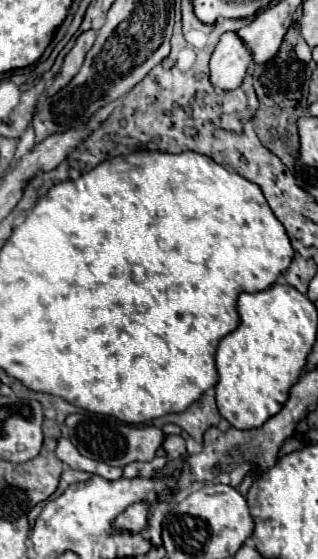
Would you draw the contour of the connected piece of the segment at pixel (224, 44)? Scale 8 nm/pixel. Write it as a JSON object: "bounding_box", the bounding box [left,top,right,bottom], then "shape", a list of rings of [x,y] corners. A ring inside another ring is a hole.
{"bounding_box":[209,33,251,91],"shape":[[[223,33],[209,61],[211,85],[221,91],[237,89],[251,63],[251,51],[243,45],[237,33]]]}

